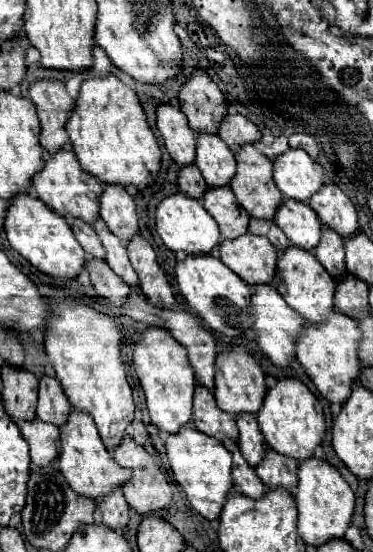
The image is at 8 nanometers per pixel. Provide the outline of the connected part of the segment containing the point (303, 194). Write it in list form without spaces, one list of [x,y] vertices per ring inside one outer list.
[[[288,150],[274,160],[274,182],[284,196],[306,204],[324,186],[324,170],[304,150]]]

